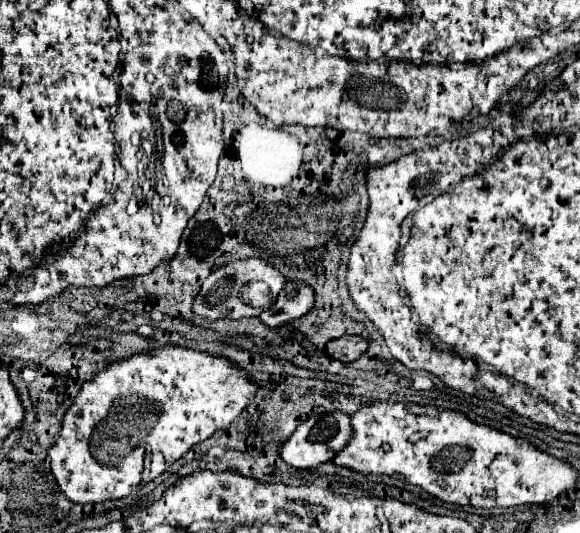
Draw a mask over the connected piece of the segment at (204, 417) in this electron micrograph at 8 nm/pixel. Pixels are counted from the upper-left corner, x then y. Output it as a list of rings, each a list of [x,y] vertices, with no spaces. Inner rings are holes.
[[[173,344],[161,346],[149,354],[133,354],[115,360],[97,372],[91,382],[81,386],[73,406],[65,412],[59,436],[49,448],[51,472],[61,492],[77,504],[95,504],[129,496],[143,484],[143,470],[145,482],[153,480],[191,446],[203,442],[217,430],[227,430],[249,406],[257,388],[253,376],[245,368],[233,364],[233,360]]]

